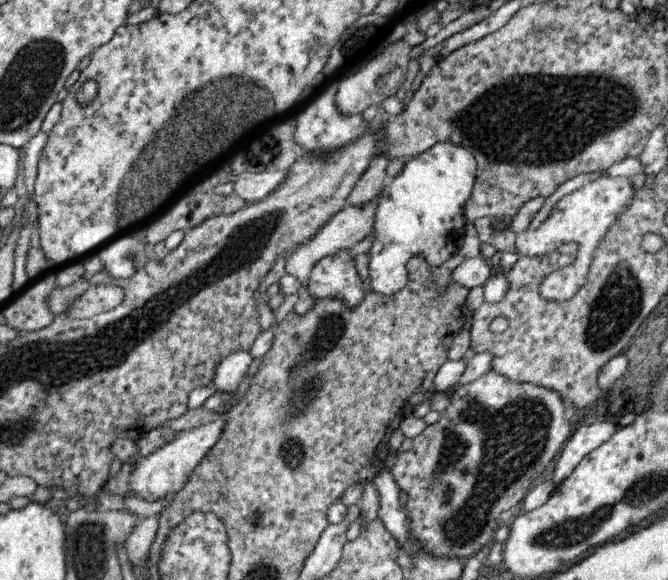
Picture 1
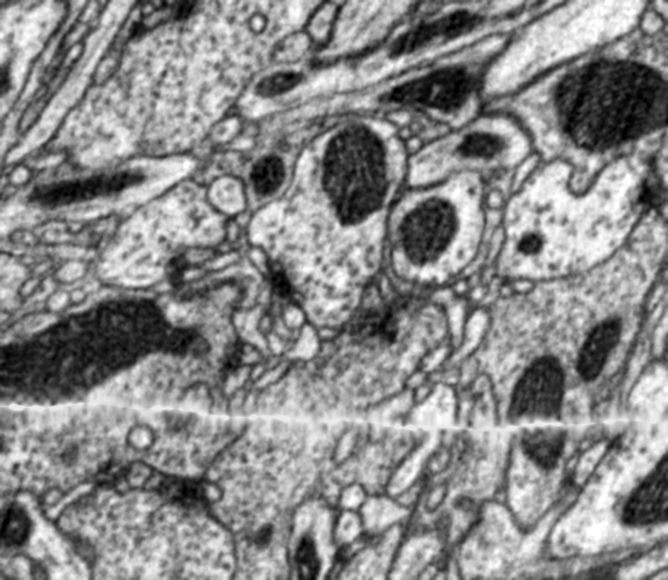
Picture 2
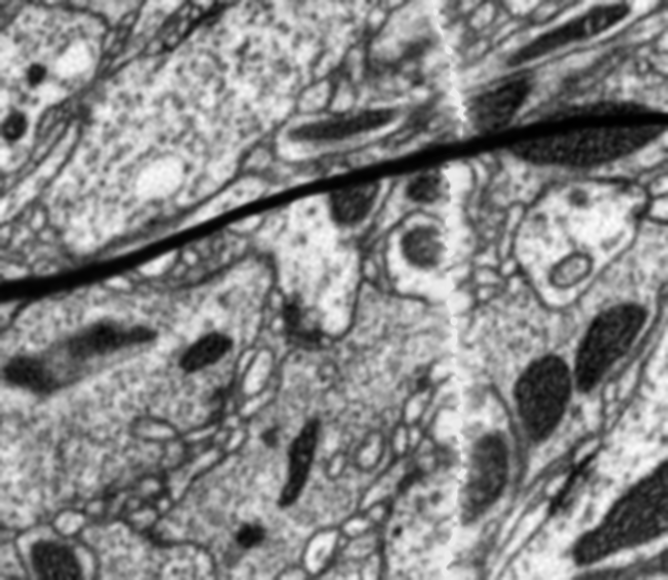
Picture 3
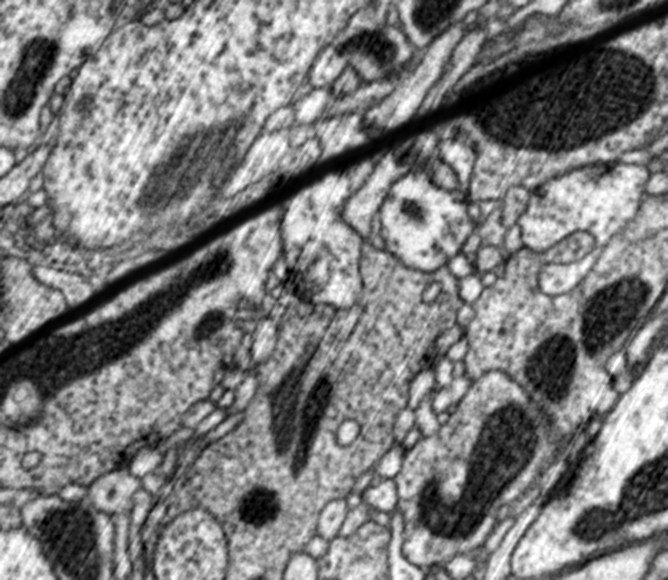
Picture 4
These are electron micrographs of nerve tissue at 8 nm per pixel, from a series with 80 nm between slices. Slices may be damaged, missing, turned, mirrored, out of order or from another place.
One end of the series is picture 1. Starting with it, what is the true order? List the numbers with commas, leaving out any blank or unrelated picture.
1, 4, 3, 2

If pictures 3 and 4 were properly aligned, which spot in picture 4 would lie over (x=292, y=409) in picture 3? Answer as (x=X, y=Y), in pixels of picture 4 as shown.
(x=299, y=380)

